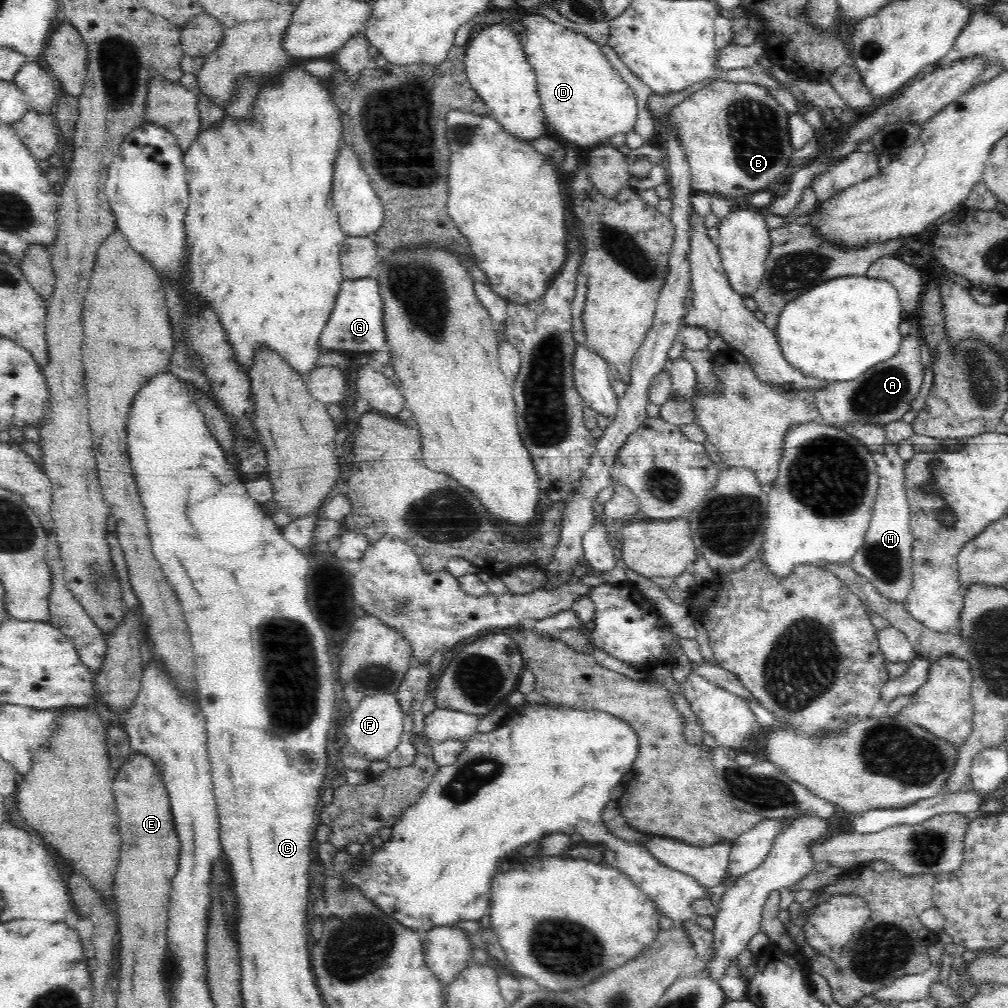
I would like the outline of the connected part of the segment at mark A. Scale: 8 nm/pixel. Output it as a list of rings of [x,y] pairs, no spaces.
[[[915,333],[902,337],[896,356],[866,369],[854,380],[830,383],[814,392],[814,403],[826,427],[844,428],[849,423],[888,425],[901,420],[912,408],[912,402],[924,382],[924,366],[920,359],[920,342]]]

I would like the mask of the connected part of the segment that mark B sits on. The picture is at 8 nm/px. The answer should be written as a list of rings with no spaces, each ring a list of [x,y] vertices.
[[[713,78],[703,83],[703,87],[684,102],[672,108],[668,122],[674,123],[680,142],[684,145],[694,192],[727,199],[742,196],[744,193],[751,195],[765,189],[788,171],[788,160],[794,152],[789,135],[789,113],[768,93],[766,87]]]

